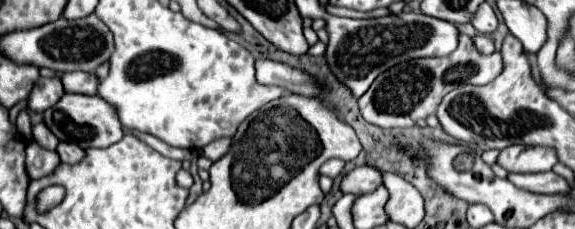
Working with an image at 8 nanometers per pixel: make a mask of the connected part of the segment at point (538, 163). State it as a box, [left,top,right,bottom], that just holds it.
[497,144,557,174]

